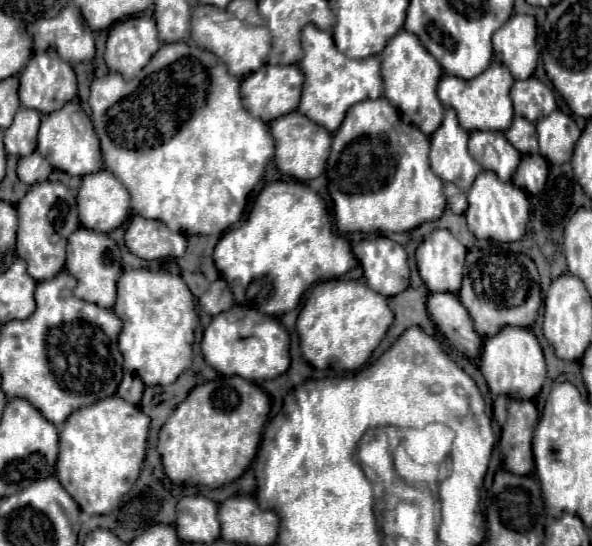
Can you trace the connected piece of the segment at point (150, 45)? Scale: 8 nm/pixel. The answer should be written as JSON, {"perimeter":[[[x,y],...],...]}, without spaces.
{"perimeter":[[[130,17],[110,29],[104,61],[110,71],[118,71],[126,75],[126,79],[132,79],[150,63],[158,47],[156,23],[150,17]]]}

